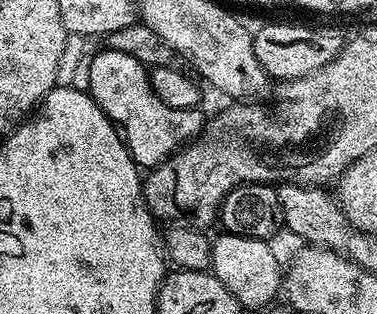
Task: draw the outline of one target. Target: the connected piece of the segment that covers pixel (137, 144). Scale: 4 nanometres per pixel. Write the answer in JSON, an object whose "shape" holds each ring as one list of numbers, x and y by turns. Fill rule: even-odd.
{"shape":[[108,48,88,64,86,91,92,101,108,115,122,133,132,161,141,169,151,170,179,152,189,140,195,140,204,130,206,116,199,107,175,108,166,106,152,89,150,72,140,65,136,56]]}

